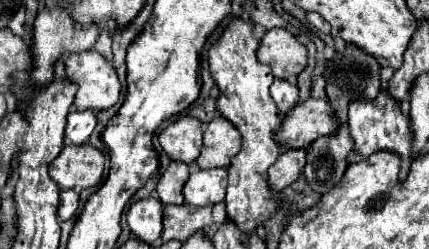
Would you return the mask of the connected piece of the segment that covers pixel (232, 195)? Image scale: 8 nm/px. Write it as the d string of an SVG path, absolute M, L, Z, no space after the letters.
M235 17L227 25L219 41L211 45L207 53L209 73L219 87L219 97L215 103L217 111L225 119L229 119L243 137L241 151L233 157L227 169L229 185L225 203L229 219L245 233L255 231L257 219L269 219L279 207L275 193L267 187L267 169L281 155L279 145L273 139L273 131L277 129L277 125L281 125L281 117L275 107L275 101L269 95L269 87L273 83L271 69L267 65L261 65L255 57L259 41L253 37L253 27L255 23L249 17Z

